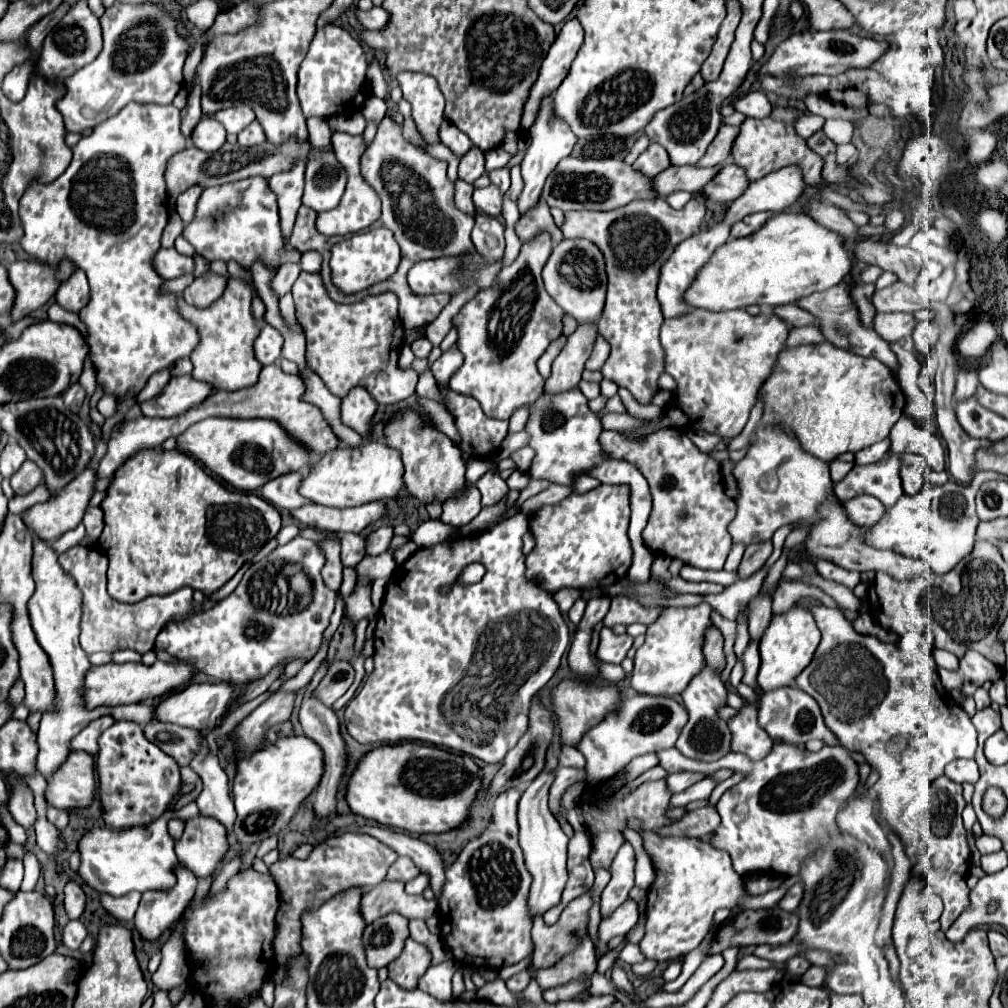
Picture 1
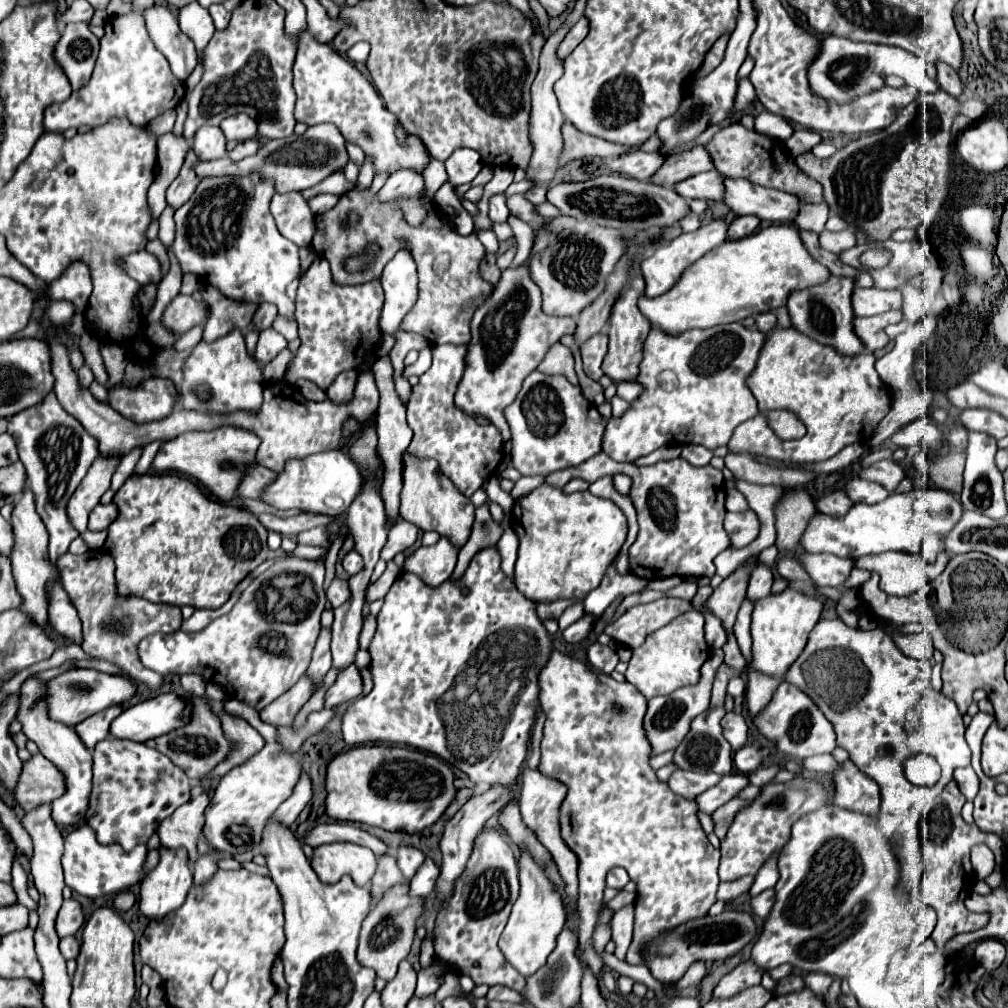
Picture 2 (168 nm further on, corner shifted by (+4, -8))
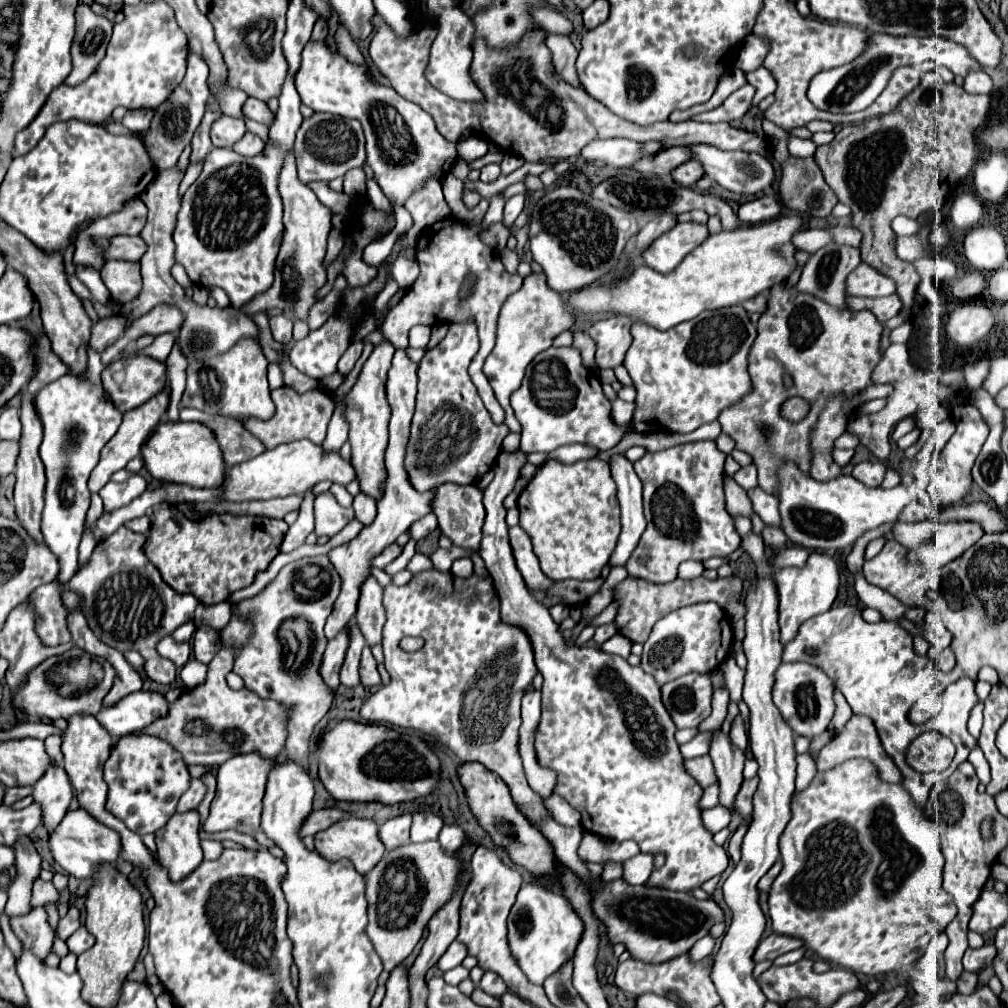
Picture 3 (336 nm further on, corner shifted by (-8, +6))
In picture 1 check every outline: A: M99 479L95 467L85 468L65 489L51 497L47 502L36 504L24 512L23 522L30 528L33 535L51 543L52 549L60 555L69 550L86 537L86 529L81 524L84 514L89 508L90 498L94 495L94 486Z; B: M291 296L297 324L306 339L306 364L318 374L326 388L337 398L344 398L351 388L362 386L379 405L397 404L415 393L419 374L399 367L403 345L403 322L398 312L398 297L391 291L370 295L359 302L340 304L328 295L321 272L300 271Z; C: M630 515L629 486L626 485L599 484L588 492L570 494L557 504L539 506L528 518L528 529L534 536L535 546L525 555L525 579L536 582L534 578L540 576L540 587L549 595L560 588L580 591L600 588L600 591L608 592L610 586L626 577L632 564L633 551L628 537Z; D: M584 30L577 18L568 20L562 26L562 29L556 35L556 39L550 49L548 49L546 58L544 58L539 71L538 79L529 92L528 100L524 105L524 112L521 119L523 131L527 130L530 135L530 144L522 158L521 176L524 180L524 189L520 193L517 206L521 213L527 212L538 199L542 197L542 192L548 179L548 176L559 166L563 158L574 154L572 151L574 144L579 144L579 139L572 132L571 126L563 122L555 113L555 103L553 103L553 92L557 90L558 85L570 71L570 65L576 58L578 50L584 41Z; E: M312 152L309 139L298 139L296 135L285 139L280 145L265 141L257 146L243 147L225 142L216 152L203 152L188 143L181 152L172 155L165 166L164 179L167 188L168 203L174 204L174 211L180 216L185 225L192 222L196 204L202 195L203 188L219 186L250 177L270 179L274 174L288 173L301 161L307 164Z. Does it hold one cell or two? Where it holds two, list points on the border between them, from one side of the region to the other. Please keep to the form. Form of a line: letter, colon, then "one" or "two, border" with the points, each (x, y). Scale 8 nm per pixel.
A: two, border (80, 524), (78, 523), (50, 542)
B: one
C: one
D: two, border (552, 94), (545, 94), (539, 100), (533, 121), (527, 129)
E: two, border (202, 188), (196, 184), (189, 185), (175, 198), (174, 203)

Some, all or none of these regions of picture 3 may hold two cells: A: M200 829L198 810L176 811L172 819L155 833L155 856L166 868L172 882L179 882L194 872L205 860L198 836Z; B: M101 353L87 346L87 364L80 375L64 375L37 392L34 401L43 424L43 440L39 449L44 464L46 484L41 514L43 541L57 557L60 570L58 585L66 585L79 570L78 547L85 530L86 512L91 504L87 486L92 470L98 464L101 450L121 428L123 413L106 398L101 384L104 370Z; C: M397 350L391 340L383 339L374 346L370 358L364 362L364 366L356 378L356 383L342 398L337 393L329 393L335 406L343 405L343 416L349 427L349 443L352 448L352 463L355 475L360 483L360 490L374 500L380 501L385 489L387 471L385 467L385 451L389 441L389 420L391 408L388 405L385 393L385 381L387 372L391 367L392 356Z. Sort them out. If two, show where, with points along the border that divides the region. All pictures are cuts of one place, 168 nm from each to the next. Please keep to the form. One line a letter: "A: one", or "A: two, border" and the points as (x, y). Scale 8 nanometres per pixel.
A: one
B: one
C: one

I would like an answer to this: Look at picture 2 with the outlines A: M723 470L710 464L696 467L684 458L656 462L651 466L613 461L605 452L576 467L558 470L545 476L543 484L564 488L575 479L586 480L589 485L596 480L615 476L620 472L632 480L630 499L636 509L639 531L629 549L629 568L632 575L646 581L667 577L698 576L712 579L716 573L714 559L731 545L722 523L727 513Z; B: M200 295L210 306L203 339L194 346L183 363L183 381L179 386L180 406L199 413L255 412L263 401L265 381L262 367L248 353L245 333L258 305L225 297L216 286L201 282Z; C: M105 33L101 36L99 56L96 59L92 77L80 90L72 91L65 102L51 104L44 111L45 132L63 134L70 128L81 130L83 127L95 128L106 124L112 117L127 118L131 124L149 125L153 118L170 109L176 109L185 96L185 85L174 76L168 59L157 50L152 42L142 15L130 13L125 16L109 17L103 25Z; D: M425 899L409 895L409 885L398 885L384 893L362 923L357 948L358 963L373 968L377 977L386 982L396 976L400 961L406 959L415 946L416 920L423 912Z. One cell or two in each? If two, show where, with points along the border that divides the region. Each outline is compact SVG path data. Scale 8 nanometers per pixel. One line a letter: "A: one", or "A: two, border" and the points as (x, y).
A: one
B: two, border (243, 332), (235, 327), (227, 334), (214, 340), (206, 341), (202, 339)
C: one
D: one

